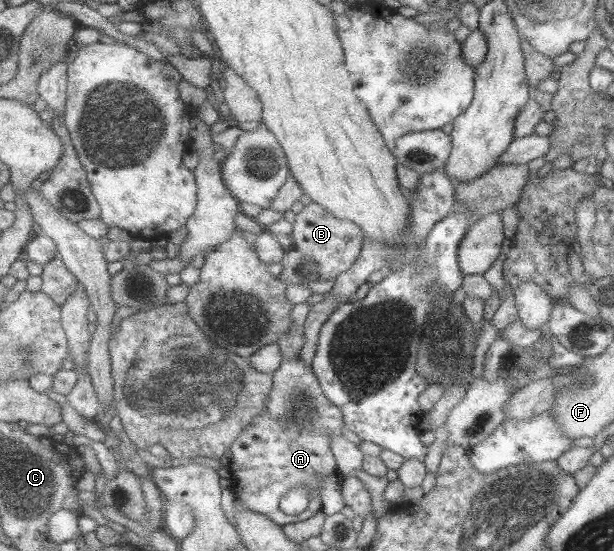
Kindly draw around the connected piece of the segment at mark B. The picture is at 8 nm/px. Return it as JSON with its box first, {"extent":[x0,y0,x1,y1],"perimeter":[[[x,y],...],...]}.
{"extent":[292,201,367,281],"perimeter":[[[312,201],[303,206],[292,225],[295,247],[301,249],[308,259],[312,259],[319,269],[319,281],[336,280],[358,261],[367,240],[366,234],[354,221],[336,217],[323,205]]]}

